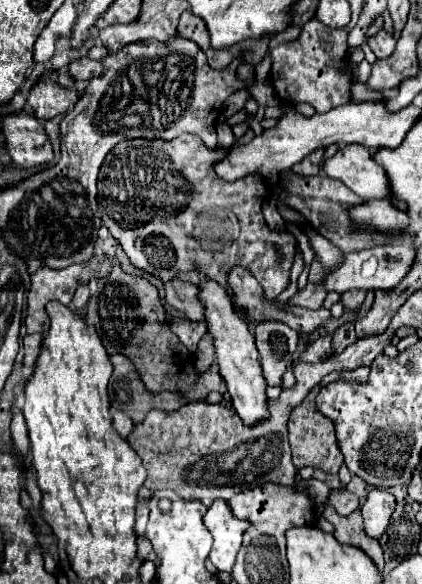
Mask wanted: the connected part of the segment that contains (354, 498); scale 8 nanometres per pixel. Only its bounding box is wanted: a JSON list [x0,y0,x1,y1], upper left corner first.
[328,490,360,516]

